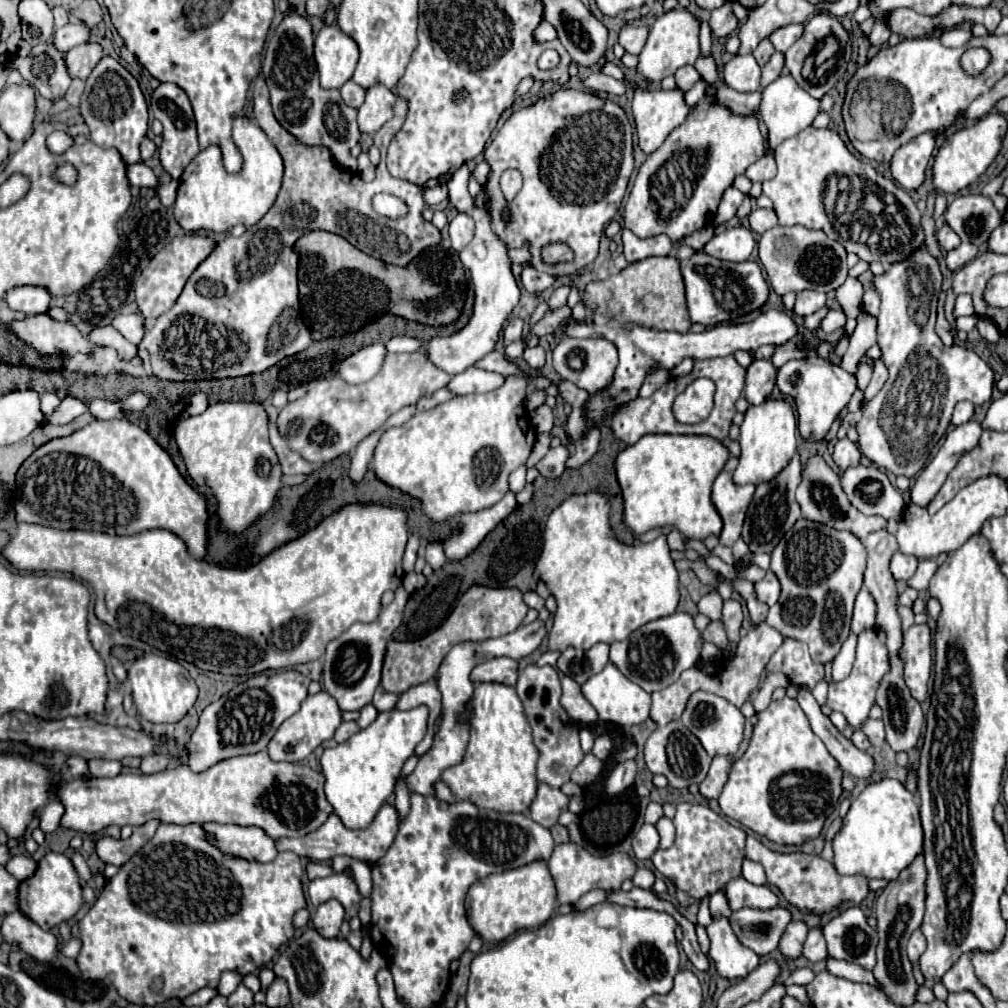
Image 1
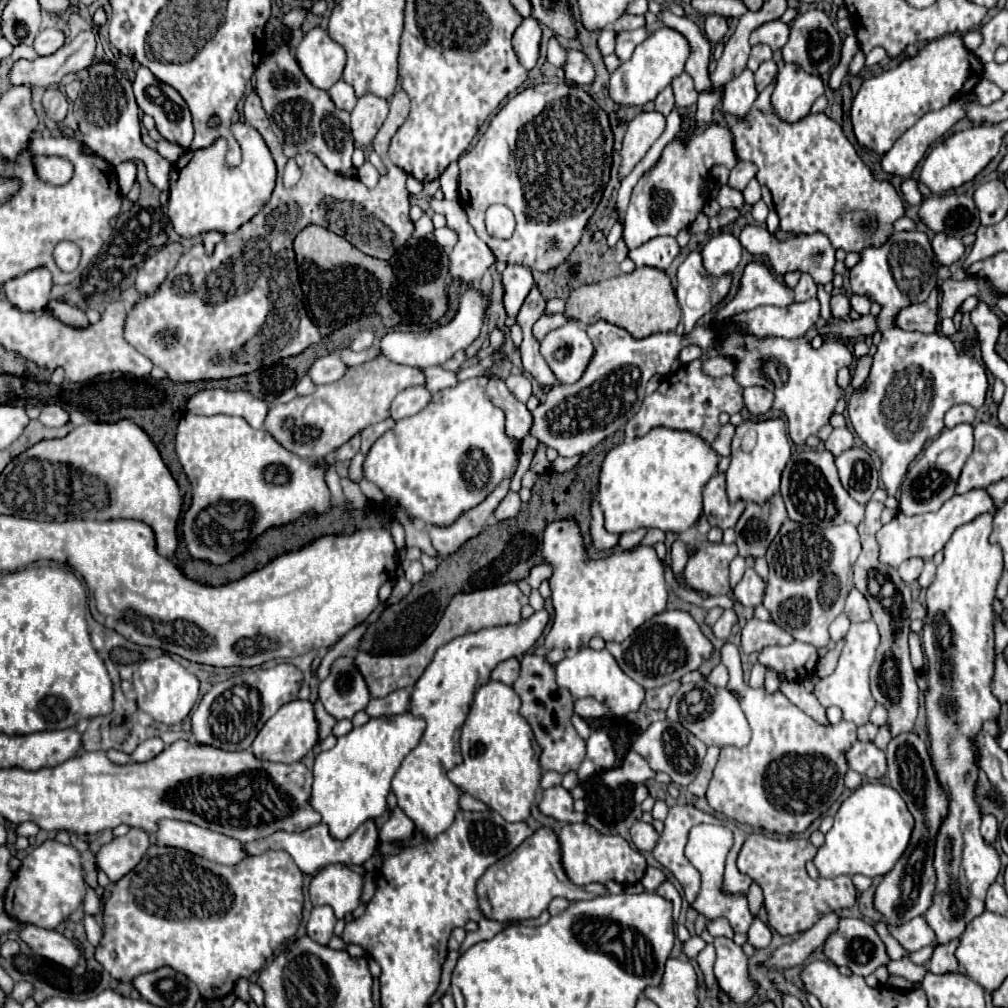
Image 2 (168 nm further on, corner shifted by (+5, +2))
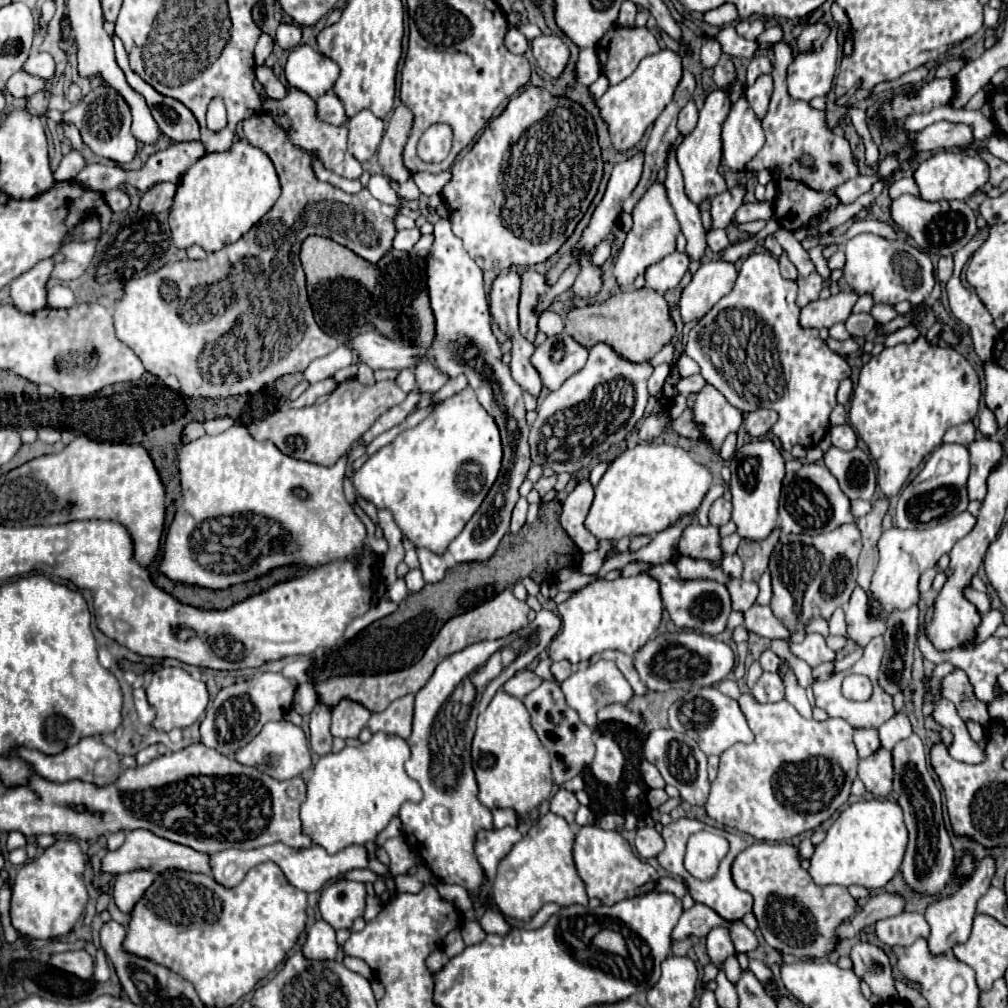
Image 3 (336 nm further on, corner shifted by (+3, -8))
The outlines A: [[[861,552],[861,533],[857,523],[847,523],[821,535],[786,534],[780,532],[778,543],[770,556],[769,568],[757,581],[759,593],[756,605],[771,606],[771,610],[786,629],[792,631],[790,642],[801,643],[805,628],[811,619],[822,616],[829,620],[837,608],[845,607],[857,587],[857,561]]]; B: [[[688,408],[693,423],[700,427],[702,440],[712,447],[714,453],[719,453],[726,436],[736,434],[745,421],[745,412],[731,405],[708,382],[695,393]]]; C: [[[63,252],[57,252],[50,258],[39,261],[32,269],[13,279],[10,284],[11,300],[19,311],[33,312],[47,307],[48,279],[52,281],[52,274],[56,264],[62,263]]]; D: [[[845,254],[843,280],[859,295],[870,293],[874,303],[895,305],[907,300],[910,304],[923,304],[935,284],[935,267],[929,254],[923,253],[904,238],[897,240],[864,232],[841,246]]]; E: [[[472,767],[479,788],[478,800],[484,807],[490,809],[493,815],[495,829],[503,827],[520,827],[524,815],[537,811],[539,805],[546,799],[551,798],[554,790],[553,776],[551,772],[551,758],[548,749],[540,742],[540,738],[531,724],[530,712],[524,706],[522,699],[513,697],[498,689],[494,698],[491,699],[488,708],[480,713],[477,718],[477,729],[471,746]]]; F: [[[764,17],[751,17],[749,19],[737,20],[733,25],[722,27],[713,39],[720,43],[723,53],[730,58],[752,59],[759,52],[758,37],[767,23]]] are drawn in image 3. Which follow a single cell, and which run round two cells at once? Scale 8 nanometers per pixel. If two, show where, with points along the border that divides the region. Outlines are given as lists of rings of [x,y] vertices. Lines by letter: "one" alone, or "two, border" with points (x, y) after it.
A: two, border (768, 569), (772, 592), (770, 598), (771, 605)
B: one
C: one
D: one
E: two, border (492, 811), (494, 808), (511, 808), (520, 820)
F: two, border (735, 24), (735, 31), (738, 34), (747, 39), (754, 40)

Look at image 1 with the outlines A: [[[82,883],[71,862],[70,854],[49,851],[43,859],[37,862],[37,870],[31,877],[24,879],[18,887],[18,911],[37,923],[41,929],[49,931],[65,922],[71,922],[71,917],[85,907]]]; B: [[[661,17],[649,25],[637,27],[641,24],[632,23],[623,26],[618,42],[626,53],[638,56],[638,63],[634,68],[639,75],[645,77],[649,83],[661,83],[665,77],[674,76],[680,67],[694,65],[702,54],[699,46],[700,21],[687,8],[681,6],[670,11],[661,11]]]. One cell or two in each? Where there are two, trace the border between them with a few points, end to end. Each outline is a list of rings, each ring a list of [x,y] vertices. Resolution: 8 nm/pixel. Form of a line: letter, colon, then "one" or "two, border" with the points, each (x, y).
A: one
B: two, border (648, 25), (646, 41), (638, 55)

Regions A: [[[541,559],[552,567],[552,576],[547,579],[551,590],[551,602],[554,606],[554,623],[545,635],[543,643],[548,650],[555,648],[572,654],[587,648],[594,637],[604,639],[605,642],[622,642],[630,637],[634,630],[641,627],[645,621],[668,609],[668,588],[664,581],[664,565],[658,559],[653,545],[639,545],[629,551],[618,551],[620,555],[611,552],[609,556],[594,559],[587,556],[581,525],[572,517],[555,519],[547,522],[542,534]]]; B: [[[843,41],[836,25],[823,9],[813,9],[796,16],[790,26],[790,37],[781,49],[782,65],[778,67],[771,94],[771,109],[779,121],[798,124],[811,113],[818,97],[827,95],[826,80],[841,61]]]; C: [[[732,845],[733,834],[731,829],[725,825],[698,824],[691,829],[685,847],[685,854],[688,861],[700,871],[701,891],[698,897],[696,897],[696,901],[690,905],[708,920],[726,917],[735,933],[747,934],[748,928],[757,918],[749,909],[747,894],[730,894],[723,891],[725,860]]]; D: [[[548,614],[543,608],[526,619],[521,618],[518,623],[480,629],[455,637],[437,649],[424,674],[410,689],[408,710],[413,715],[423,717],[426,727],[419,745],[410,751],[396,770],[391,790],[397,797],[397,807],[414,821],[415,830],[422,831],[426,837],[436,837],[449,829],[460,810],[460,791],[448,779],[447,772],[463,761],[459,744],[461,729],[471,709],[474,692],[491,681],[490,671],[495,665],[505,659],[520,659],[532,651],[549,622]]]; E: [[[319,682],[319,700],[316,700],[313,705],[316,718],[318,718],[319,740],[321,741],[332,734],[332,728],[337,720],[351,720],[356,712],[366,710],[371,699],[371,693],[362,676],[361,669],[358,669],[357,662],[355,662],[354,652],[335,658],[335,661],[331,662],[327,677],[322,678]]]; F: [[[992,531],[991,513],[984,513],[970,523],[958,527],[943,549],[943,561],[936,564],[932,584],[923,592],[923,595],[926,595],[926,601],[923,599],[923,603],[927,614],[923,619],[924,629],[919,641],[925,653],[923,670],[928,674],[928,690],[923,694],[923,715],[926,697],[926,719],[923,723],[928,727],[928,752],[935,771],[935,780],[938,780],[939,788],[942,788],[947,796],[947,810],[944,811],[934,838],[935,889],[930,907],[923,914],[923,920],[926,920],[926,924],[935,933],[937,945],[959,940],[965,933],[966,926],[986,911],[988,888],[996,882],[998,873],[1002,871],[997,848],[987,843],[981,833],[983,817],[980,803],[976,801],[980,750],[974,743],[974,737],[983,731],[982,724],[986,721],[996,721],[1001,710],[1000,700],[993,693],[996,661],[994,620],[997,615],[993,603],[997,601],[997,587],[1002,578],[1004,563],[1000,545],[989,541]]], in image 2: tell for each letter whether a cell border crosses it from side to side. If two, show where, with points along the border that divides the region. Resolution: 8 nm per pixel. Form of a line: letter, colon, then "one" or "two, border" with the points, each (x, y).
A: one
B: two, border (782, 64), (794, 63), (803, 71), (825, 81)
C: one
D: one
E: two, border (320, 700), (325, 710), (337, 719)
F: one

